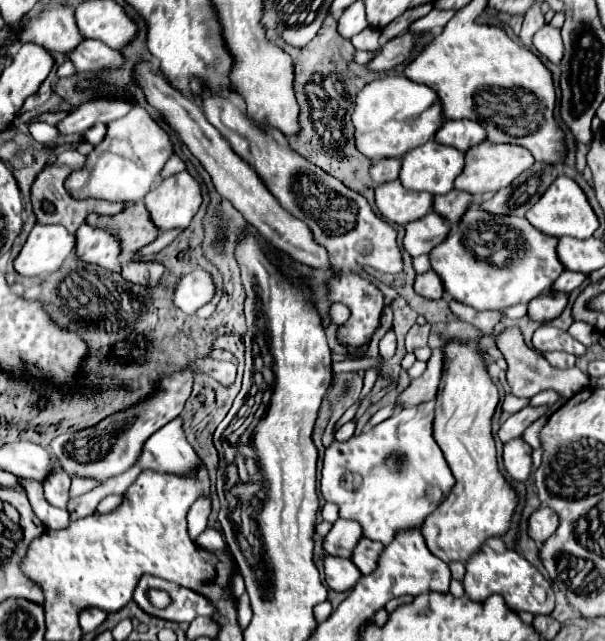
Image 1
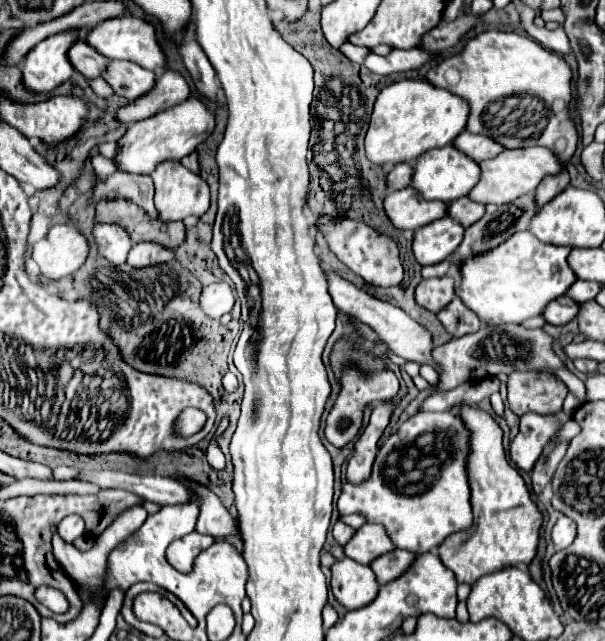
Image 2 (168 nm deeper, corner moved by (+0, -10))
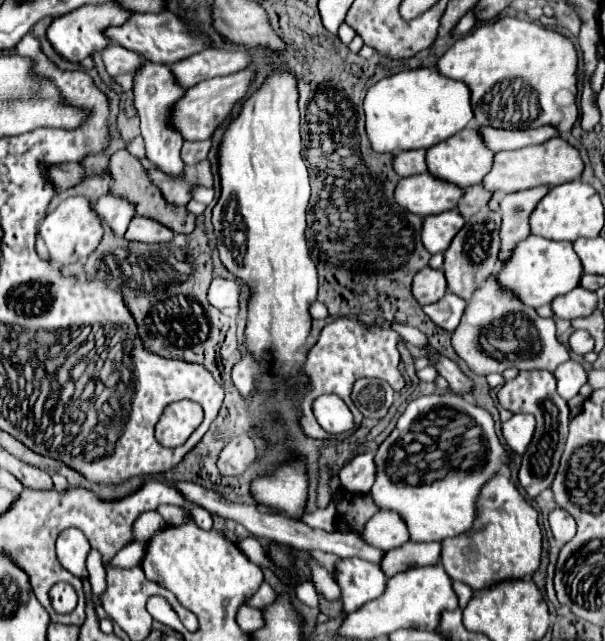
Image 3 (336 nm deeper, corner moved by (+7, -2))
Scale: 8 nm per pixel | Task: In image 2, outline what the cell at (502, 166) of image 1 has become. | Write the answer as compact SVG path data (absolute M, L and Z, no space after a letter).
M531 146L531 148L517 148L517 150L507 150L503 156L497 156L495 160L483 160L479 162L483 168L483 178L479 184L469 192L471 200L481 202L481 204L509 204L517 200L523 194L535 192L535 188L541 184L545 176L555 176L563 170L563 164L559 158L545 146Z

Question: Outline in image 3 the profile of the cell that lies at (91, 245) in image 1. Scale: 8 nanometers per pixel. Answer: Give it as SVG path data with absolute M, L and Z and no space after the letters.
M106 194L102 196L94 210L98 212L98 216L112 228L112 232L116 236L124 236L126 234L126 228L130 224L130 220L134 218L134 208L130 202L122 200L122 198L116 198L112 194Z

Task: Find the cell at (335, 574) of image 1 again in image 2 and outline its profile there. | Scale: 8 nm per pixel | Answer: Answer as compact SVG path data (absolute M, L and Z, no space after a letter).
M343 558L331 566L331 590L347 608L357 610L371 604L379 594L379 582L369 566Z

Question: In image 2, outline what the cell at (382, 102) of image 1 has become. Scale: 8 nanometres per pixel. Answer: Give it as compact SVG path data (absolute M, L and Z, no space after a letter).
M401 80L383 88L375 100L369 130L365 136L365 152L373 164L415 162L433 148L451 144L465 128L469 104L461 96L437 88L427 80Z

